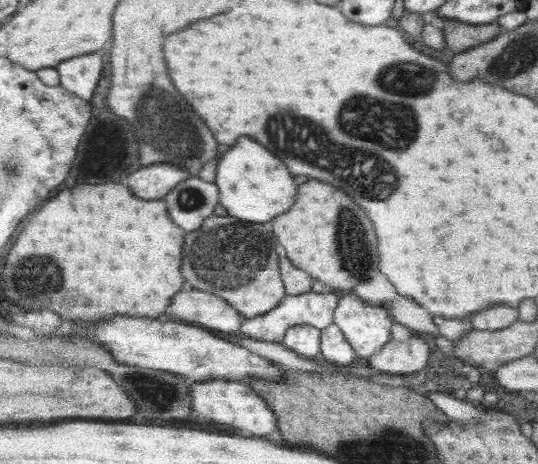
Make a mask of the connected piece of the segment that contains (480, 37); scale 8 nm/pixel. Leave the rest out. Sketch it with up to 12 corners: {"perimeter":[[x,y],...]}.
{"perimeter":[[443,19],[445,43],[453,52],[491,41],[496,22],[469,25]]}

